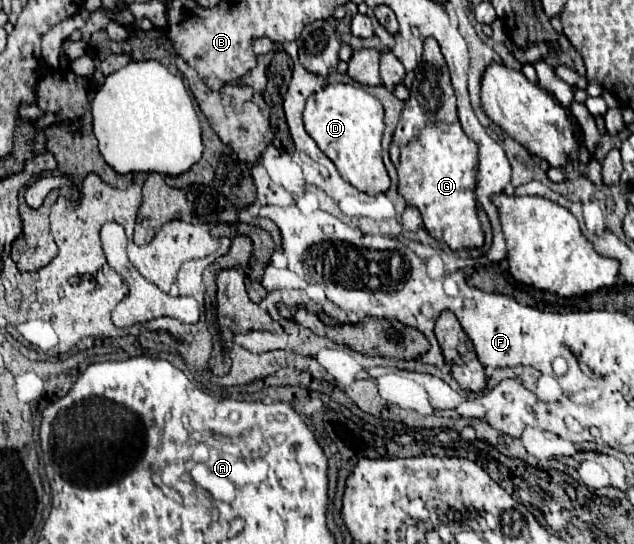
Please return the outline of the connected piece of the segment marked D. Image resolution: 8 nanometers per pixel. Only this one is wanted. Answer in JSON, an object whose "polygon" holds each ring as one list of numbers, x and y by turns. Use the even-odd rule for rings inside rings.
{"polygon":[[330,84,330,86,322,88,320,92,316,92,314,96,310,96,306,100,304,126,306,126,306,132,316,140,318,148,334,162,340,176,346,182,350,182,356,190,376,196,376,194,386,192,390,188,390,176,384,168,382,146,380,146,382,132,384,132,384,108,374,96,368,94,366,88,352,84]]}

